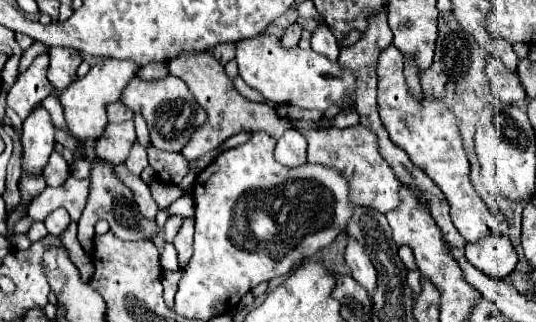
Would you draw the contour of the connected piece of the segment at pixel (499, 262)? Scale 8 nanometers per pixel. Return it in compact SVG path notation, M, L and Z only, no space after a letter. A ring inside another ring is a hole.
M488 235L474 245L468 243L464 255L474 267L496 279L508 277L518 263L518 253L506 235Z

